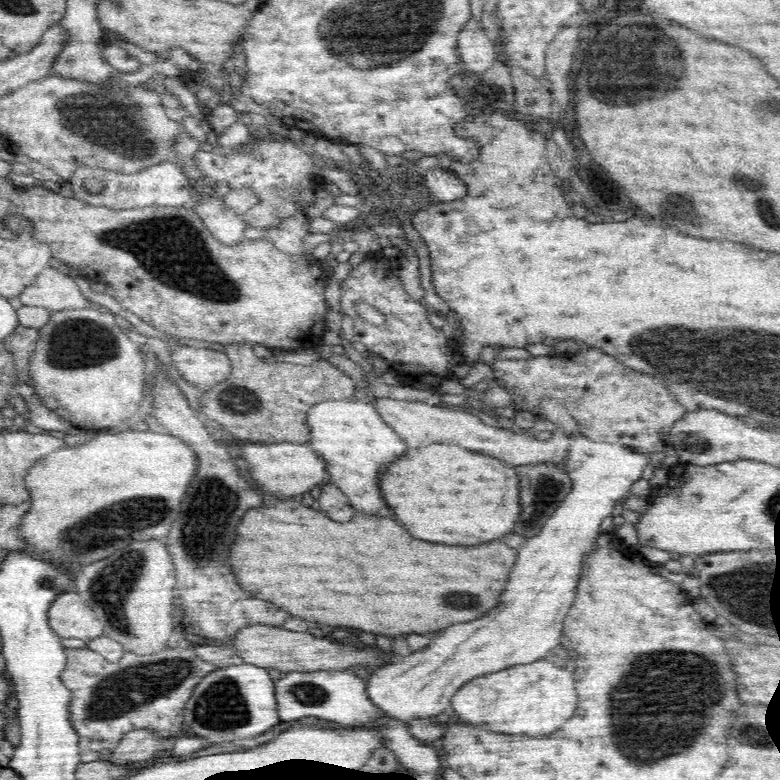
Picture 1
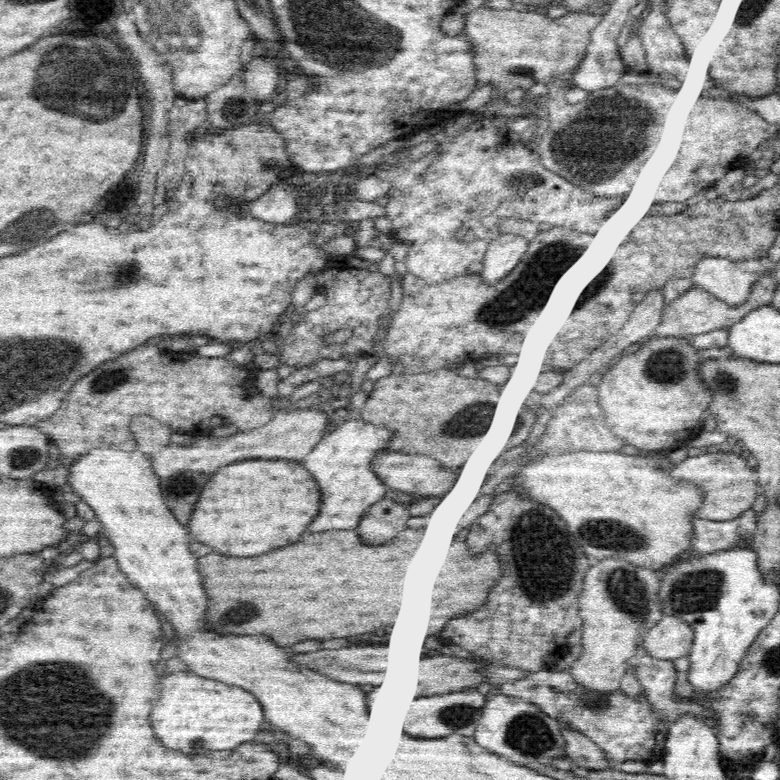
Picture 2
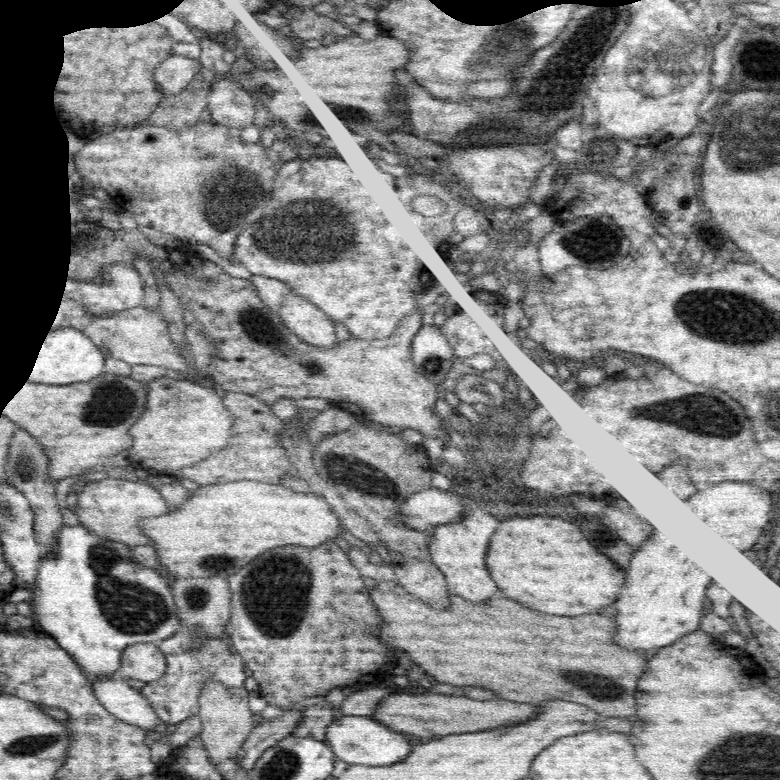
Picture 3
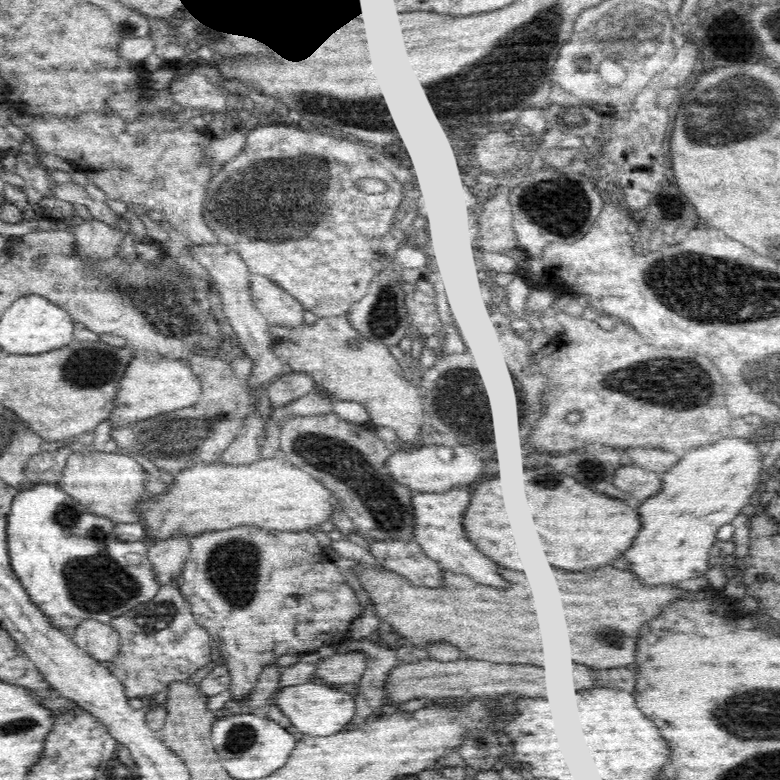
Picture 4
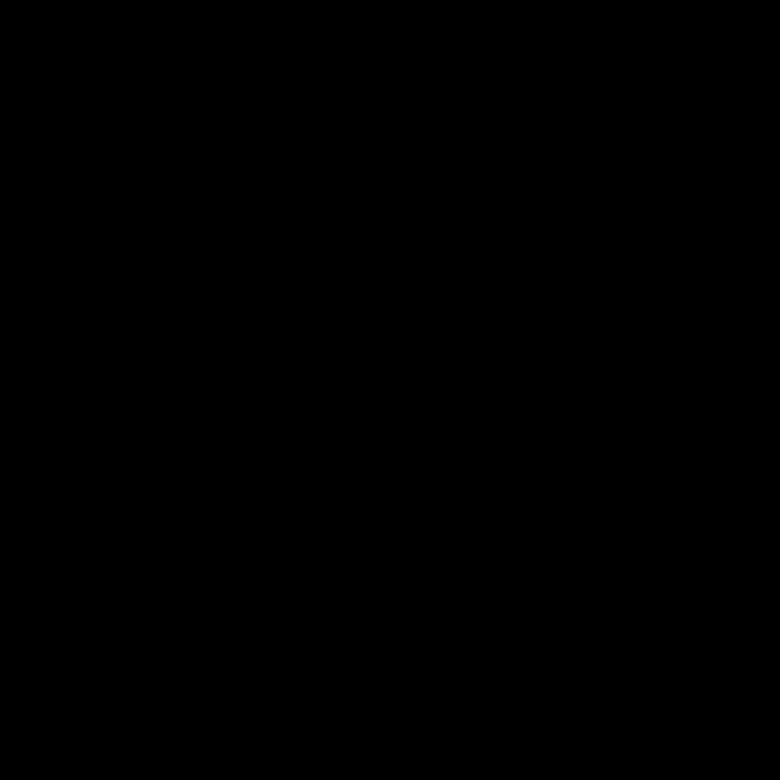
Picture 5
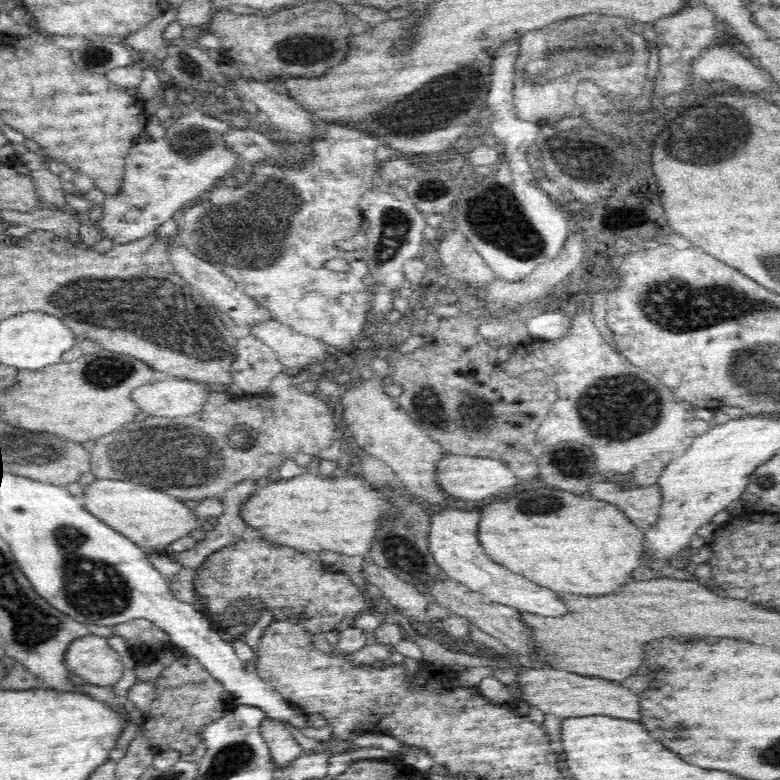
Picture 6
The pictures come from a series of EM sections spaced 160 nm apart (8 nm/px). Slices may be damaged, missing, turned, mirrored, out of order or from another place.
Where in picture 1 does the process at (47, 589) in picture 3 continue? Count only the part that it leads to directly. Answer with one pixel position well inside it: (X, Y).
(18, 597)

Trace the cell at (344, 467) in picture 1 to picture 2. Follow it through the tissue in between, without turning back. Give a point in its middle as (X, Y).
(339, 462)

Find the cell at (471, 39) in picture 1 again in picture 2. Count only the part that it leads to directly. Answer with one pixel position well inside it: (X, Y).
(259, 76)

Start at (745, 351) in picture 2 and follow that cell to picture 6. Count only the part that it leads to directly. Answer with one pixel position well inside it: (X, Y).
(32, 340)

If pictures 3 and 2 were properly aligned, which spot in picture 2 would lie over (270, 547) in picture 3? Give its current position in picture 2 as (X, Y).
(547, 519)

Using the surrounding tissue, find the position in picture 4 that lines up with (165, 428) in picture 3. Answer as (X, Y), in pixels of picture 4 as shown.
(126, 397)

